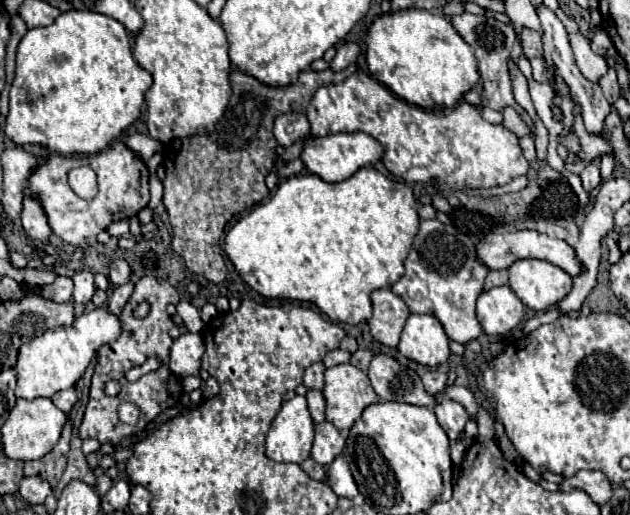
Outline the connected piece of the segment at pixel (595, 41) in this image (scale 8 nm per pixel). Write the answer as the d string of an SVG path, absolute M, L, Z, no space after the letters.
M595 29L593 39L591 39L589 43L591 43L591 47L593 47L593 51L595 51L597 55L605 57L605 49L611 45L611 39L609 39L609 35L607 35L603 29Z

